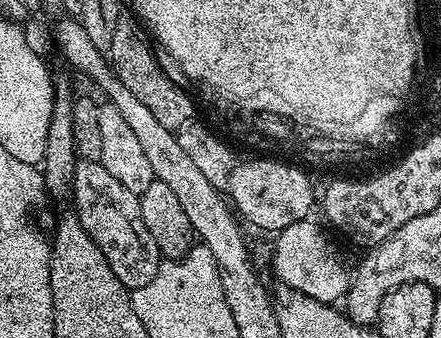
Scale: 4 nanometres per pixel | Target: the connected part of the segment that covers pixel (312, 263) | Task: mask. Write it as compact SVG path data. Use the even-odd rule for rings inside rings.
M315 219L298 221L289 227L278 230L275 250L271 253L271 269L280 282L280 286L317 299L335 303L346 298L349 284L349 265L339 258L333 242L327 238L328 230L315 222ZM327 232L327 233L326 233Z

